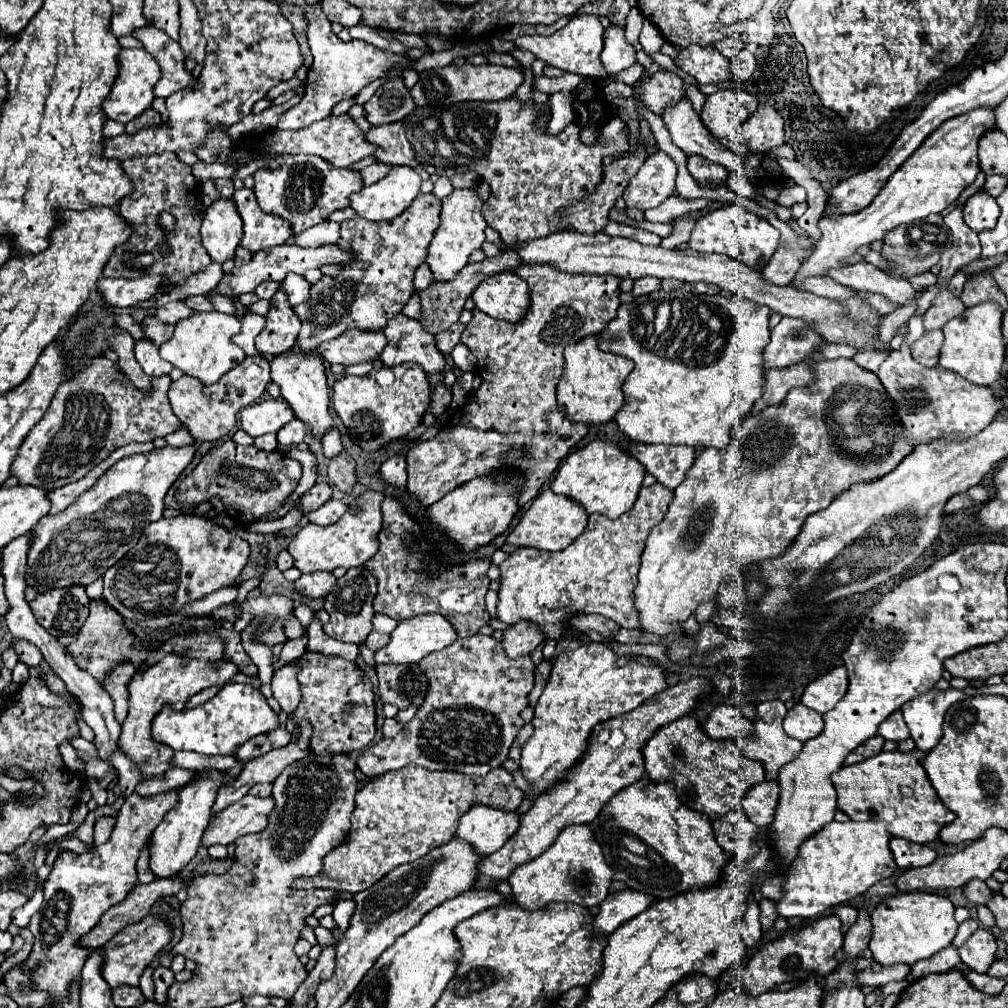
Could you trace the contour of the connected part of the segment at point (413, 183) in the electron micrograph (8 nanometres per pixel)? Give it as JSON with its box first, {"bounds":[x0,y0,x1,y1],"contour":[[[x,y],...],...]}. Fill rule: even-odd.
{"bounds":[350,167,422,221],"contour":[[[392,167],[384,179],[350,195],[350,207],[364,219],[390,221],[414,201],[420,183],[422,179],[414,169]]]}

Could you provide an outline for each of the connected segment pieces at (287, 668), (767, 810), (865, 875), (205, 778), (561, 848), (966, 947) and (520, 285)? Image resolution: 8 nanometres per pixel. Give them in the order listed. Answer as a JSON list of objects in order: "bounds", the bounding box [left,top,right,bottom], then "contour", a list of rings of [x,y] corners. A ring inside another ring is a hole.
[{"bounds":[272,663,300,715],"contour":[[[290,663],[290,665],[284,665],[282,669],[274,671],[274,677],[272,677],[272,697],[280,703],[280,707],[292,715],[296,705],[300,703],[300,687],[298,687],[298,675],[300,671],[300,665],[298,663]]]},{"bounds":[744,781,778,827],"contour":[[[764,781],[752,787],[744,797],[744,811],[748,819],[758,827],[768,827],[774,821],[774,811],[778,803],[778,783],[776,781]]]},{"bounds":[776,821,898,919],"contour":[[[846,821],[828,823],[822,831],[806,839],[798,859],[792,863],[784,885],[784,897],[776,903],[782,917],[814,919],[836,905],[848,903],[856,895],[866,893],[874,883],[894,875],[898,869],[888,847],[892,835],[882,821]]]},{"bounds":[150,769,222,877],"contour":[[[216,769],[198,773],[198,777],[180,789],[180,803],[164,817],[164,821],[156,827],[150,843],[150,871],[156,877],[174,877],[178,875],[190,859],[196,855],[200,847],[202,833],[210,821],[210,811],[214,799],[218,795],[218,787],[222,785],[222,775]]]},{"bounds":[508,825,614,911],"contour":[[[588,825],[566,827],[554,841],[554,845],[542,853],[538,859],[518,867],[508,883],[514,893],[516,905],[526,911],[546,909],[548,903],[576,903],[582,907],[596,907],[608,895],[614,871],[610,871],[604,855],[594,841],[594,835]]]},{"bounds":[958,929,996,973],"contour":[[[978,929],[970,939],[958,949],[962,963],[966,963],[976,973],[986,973],[996,959],[996,939],[988,929]]]},{"bounds":[472,273,530,321],"contour":[[[498,273],[484,279],[472,293],[476,309],[500,319],[522,321],[530,307],[530,289],[516,273]]]}]

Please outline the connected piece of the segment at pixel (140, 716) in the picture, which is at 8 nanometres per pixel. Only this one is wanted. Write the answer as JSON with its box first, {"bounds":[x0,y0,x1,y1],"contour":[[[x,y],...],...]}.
{"bounds":[118,653,238,781],"contour":[[[168,653],[164,659],[160,659],[158,663],[154,663],[152,667],[148,667],[142,673],[138,671],[132,677],[132,681],[128,685],[130,711],[128,711],[126,721],[122,723],[122,735],[120,735],[118,745],[120,745],[120,751],[124,751],[124,755],[136,765],[138,773],[142,775],[140,781],[146,781],[152,777],[164,777],[164,773],[172,767],[170,763],[172,763],[174,751],[170,751],[170,747],[166,747],[166,745],[156,743],[150,735],[152,719],[160,713],[160,709],[164,705],[170,705],[172,709],[182,711],[190,695],[194,695],[210,685],[222,685],[222,683],[230,681],[236,673],[238,673],[238,667],[232,661],[222,663],[222,667],[216,669],[214,663],[204,663],[198,659],[188,659],[186,655]]]}

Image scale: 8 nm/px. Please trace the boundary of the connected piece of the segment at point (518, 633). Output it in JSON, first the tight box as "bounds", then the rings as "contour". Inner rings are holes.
{"bounds":[502,621,546,659],"contour":[[[518,621],[516,625],[512,625],[504,631],[502,647],[510,659],[518,659],[518,657],[530,655],[544,641],[546,641],[546,637],[542,635],[542,631],[536,623]]]}

